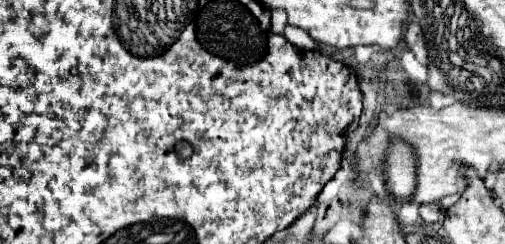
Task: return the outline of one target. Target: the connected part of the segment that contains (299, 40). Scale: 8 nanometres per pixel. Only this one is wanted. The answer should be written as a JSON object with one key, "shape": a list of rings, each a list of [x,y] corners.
{"shape":[[[286,27],[284,37],[286,37],[288,41],[292,41],[296,47],[304,47],[304,49],[310,49],[310,51],[318,51],[318,49],[320,49],[320,45],[318,45],[316,41],[310,39],[308,35],[304,35],[304,31],[300,31],[300,29],[296,29],[296,27]]]}

